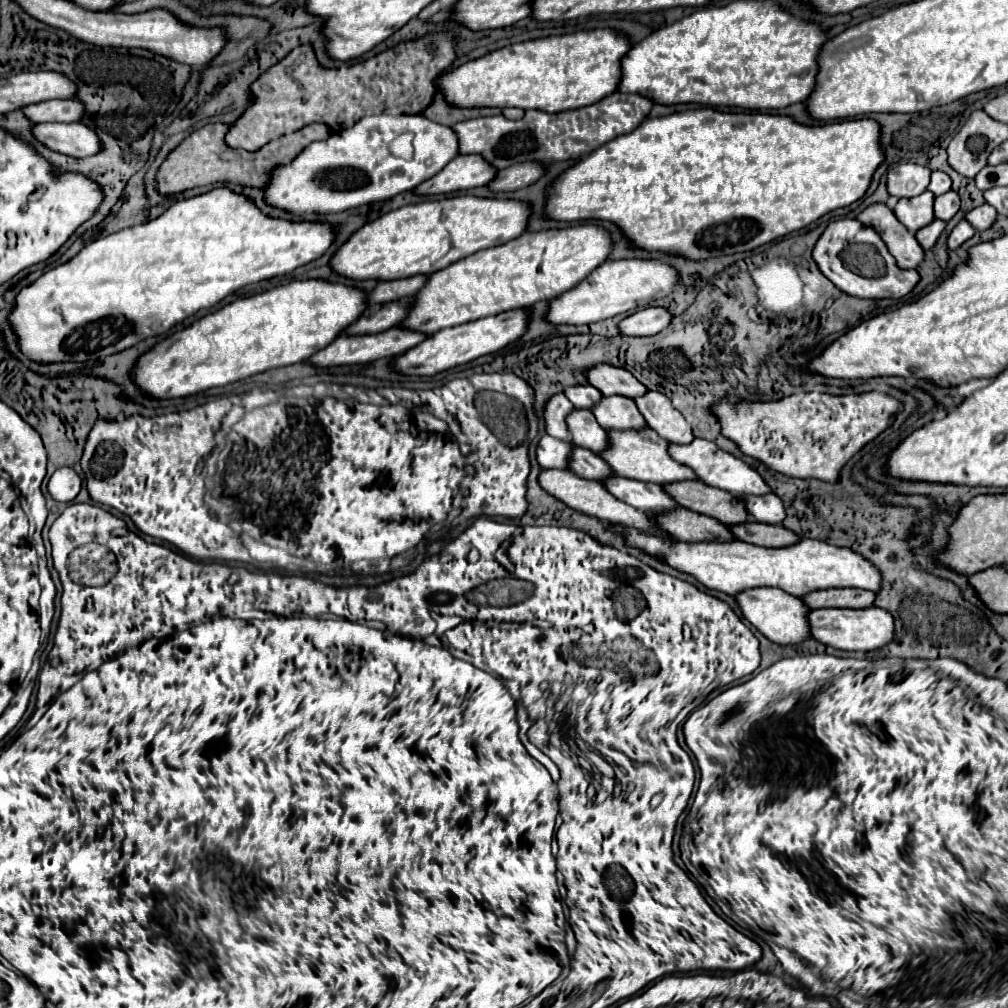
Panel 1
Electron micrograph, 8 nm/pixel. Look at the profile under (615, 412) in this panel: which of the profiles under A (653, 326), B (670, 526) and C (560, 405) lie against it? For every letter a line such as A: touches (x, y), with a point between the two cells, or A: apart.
A: apart
B: apart
C: apart

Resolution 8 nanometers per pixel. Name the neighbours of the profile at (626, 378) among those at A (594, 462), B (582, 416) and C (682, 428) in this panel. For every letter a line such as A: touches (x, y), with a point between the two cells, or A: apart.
A: apart
B: apart
C: touches (641, 395)

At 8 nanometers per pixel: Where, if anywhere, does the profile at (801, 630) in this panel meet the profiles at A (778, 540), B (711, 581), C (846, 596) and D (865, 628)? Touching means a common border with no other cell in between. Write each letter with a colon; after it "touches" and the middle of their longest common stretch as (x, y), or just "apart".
A: apart
B: touches (770, 586)
C: touches (806, 604)
D: touches (809, 624)

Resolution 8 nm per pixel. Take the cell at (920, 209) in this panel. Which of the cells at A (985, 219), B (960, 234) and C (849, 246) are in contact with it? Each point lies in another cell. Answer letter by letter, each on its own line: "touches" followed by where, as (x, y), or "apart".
A: apart
B: apart
C: apart

